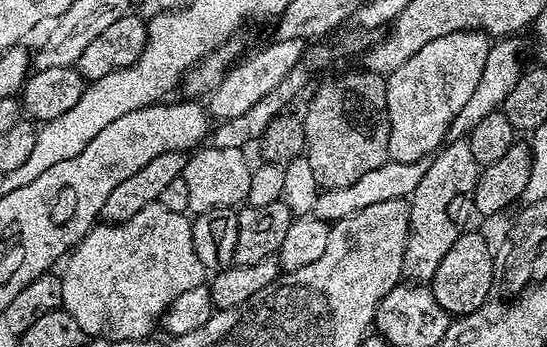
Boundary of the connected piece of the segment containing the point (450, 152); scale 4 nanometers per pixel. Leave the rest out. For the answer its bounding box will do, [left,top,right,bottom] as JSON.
[402,140,479,283]

